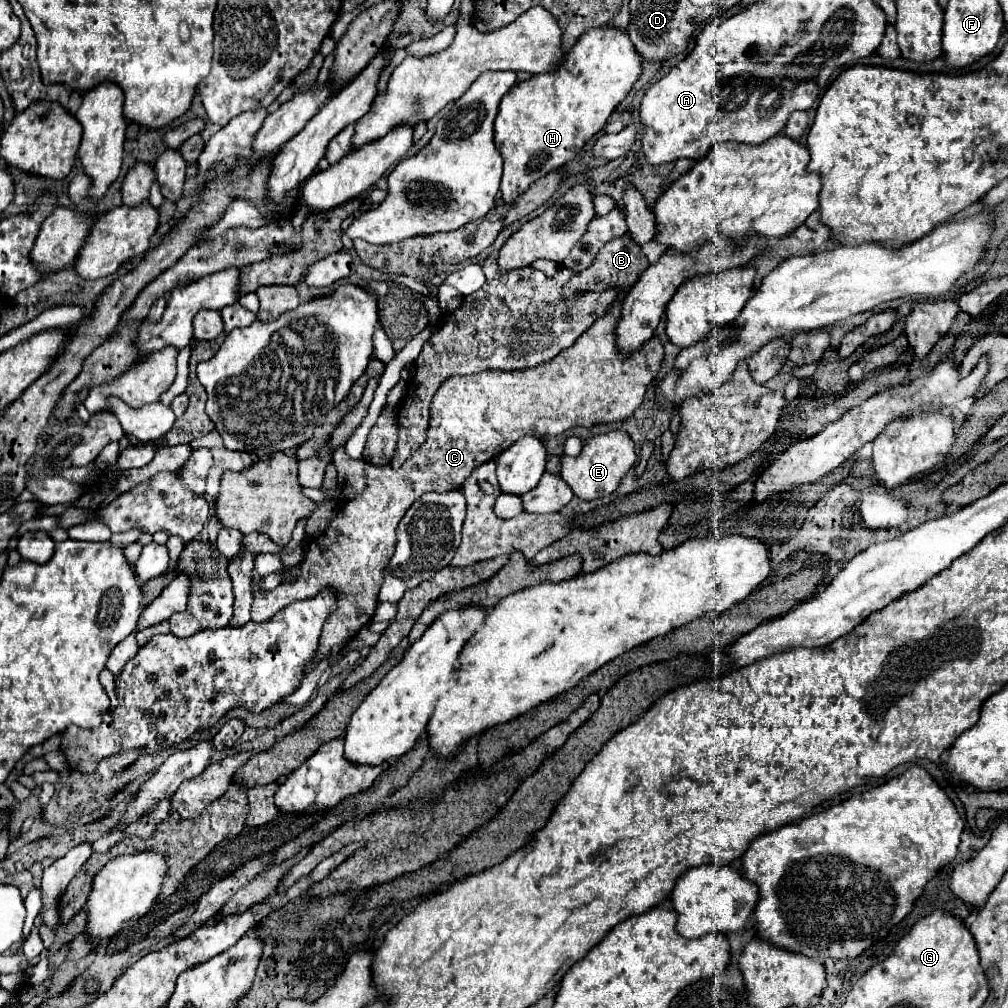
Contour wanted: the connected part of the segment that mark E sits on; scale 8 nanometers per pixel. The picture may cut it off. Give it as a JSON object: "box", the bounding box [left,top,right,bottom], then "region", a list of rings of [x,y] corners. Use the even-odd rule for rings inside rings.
{"box":[560,431,636,501],"region":[[[608,431],[586,439],[580,455],[576,457],[562,455],[560,475],[570,485],[576,497],[590,501],[590,499],[610,495],[634,463],[636,463],[636,443],[630,439],[630,435],[626,431]]]}

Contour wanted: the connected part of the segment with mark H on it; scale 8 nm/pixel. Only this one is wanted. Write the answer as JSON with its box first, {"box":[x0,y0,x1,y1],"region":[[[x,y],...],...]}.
{"box":[494,25,642,203],"region":[[[606,25],[602,29],[588,29],[554,71],[516,83],[502,97],[494,121],[494,143],[504,159],[502,199],[512,203],[534,181],[570,163],[602,131],[640,73],[642,59],[636,55],[626,29]]]}

